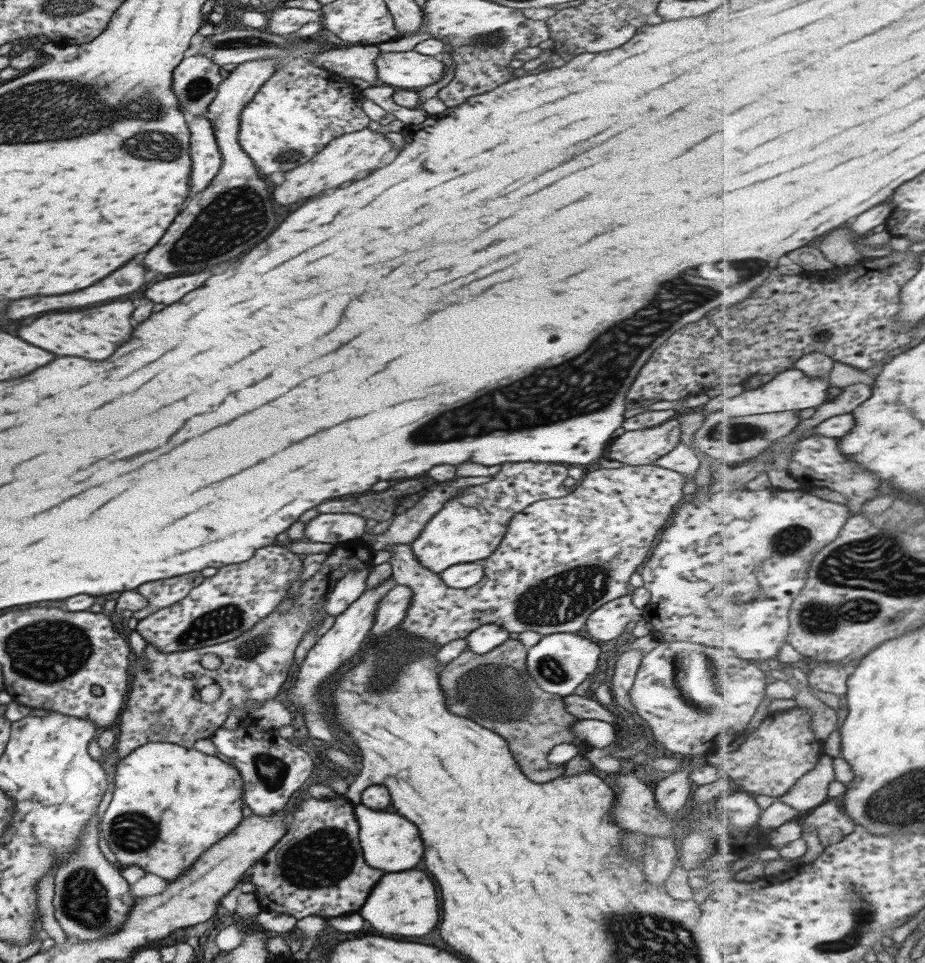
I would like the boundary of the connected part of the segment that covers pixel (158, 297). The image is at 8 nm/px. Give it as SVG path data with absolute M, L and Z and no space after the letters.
M199 272L199 274L193 274L193 276L167 278L167 280L161 280L161 282L153 284L153 286L149 286L145 290L145 296L151 302L157 302L157 304L173 304L181 296L185 296L187 292L201 286L207 278L209 278L209 272Z

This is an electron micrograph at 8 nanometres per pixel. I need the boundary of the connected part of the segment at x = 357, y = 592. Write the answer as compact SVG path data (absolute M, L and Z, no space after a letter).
M365 563L360 569L347 571L334 584L324 605L326 615L337 616L351 603L355 602L365 590L365 579L372 568L371 563Z

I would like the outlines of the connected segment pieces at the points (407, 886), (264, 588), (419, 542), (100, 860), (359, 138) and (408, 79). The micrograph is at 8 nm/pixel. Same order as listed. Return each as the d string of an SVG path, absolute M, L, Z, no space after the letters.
M419 870L393 872L381 876L381 880L369 892L365 904L359 908L359 916L367 920L377 932L397 936L425 936L439 922L439 902L433 882Z
M274 543L258 548L249 560L227 564L217 569L212 576L205 577L195 588L178 602L160 608L145 618L138 619L135 632L147 643L158 648L159 652L181 652L193 649L209 648L233 640L240 634L251 630L255 623L265 618L270 612L276 610L277 605L283 601L285 591L290 584L298 580L302 557L290 552L285 544Z
M504 463L499 471L488 482L461 489L453 495L425 524L419 536L410 547L413 556L421 566L439 574L452 564L480 561L487 558L497 547L505 534L508 522L517 512L538 500L553 499L565 496L569 488L563 485L567 478L565 466L555 463Z
M97 812L81 827L78 848L70 852L54 876L53 916L66 937L79 941L97 941L119 931L134 905L134 896L129 894L128 883L103 857L97 846Z
M363 130L349 132L331 140L313 157L290 171L281 174L283 182L277 184L271 194L273 200L281 206L289 206L295 202L305 202L313 200L325 194L325 190L339 188L345 182L351 182L359 172L372 172L377 168L377 164L383 154L389 152L391 143L384 137L384 134L376 130Z
M380 52L374 60L376 78L383 85L397 89L429 86L437 82L443 63L436 57L415 52Z

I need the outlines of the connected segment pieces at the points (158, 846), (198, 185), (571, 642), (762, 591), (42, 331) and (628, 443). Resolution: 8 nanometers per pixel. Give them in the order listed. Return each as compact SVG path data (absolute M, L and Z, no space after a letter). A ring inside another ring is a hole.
M145 743L139 746L137 750L133 750L119 759L115 766L115 774L113 776L113 798L107 806L103 816L101 816L100 833L103 836L103 840L115 855L120 865L137 866L145 873L155 874L166 881L173 881L183 875L187 869L189 869L189 862L193 867L193 862L199 858L199 854L203 854L207 848L211 848L215 842L219 842L227 832L231 833L233 828L237 828L241 823L241 805L242 805L242 778L238 773L238 770L220 759L217 759L215 755L207 755L201 753L195 749L189 750L189 748L183 748L178 744L173 743Z
M202 116L187 118L186 127L189 135L189 158L191 158L191 174L189 174L189 196L201 192L220 167L221 155L214 139L209 122Z
M555 633L542 635L539 641L527 650L525 666L528 676L543 692L572 697L577 684L581 684L597 668L599 648L593 642L575 636L575 633Z
M733 479L733 496L721 496L721 498L711 498L709 500L709 506L707 506L707 494L705 491L707 487L700 486L698 492L695 492L693 496L688 498L683 497L681 502L677 504L675 511L667 519L664 527L660 530L659 538L655 541L653 546L649 550L648 557L640 564L639 576L642 578L643 586L645 590L650 592L651 599L642 608L641 618L651 624L650 634L659 642L690 642L697 643L703 646L710 647L718 652L730 652L735 656L743 660L767 660L767 658L773 658L776 654L780 653L780 650L787 643L787 636L789 636L789 616L791 615L791 606L795 601L795 596L801 594L801 590L805 588L805 582L807 582L807 576L809 572L783 572L783 570L799 570L799 568L805 568L807 562L805 560L813 560L818 552L821 552L823 548L829 546L835 542L842 534L846 522L852 517L850 508L845 504L837 502L830 502L829 500L823 500L815 494L803 494L801 496L801 490L783 490L776 489L777 492L773 494L775 488L769 487L763 489L763 492L757 492L745 488L743 484L737 481L735 486L735 479ZM721 524L727 524L727 530L721 530ZM679 612L695 612L691 616L691 620L679 620Z
M109 302L89 310L75 310L75 312L59 312L59 314L45 314L31 324L19 328L19 338L43 348L47 352L59 356L79 356L87 360L105 360L111 352L129 340L131 336L131 318L133 304L131 302Z
M677 416L639 430L624 431L611 439L607 447L607 459L623 465L649 465L664 456L679 441Z

